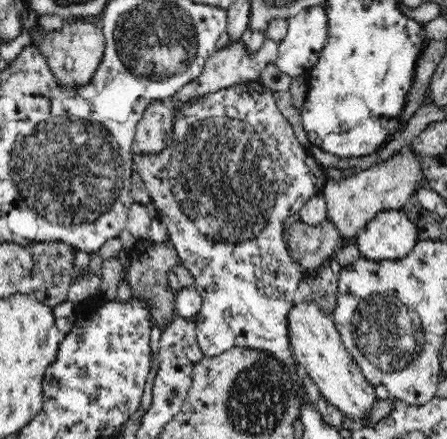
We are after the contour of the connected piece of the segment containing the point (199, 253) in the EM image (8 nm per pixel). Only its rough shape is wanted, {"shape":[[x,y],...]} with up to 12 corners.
{"shape":[[259,80],[134,154],[205,357],[301,386],[284,221],[327,179]]}

